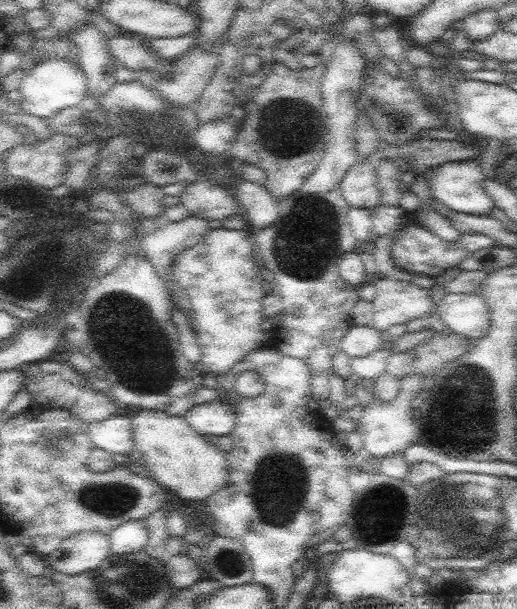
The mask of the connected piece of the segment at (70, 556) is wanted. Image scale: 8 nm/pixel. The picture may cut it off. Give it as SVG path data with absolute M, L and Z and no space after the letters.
M81 532L68 537L45 558L49 572L71 575L91 571L110 556L110 535L103 532Z

